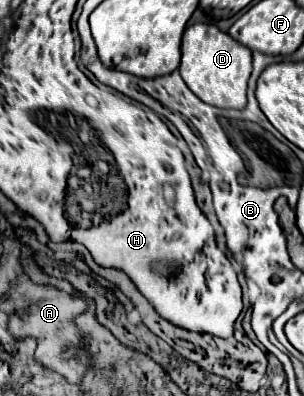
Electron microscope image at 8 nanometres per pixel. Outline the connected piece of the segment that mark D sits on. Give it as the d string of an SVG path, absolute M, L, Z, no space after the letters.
M191 24L183 32L179 74L187 88L203 102L217 108L245 108L247 104L247 80L251 74L251 50L237 44L227 32L221 32L215 24Z

